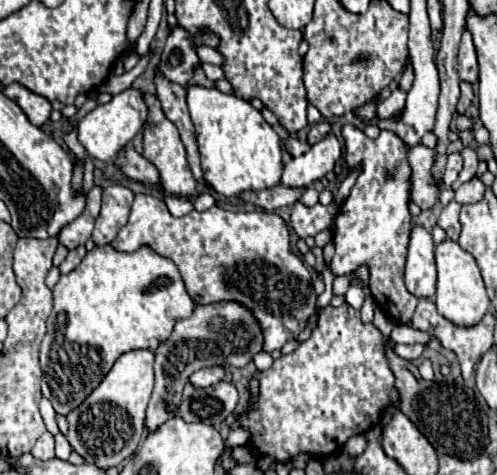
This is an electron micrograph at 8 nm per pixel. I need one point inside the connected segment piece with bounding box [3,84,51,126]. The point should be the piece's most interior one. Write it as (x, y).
(38, 109)

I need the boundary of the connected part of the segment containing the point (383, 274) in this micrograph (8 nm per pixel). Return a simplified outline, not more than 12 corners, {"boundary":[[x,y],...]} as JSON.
{"boundary":[[345,124],[357,182],[333,224],[333,276],[367,264],[397,324],[411,236],[407,144]]}

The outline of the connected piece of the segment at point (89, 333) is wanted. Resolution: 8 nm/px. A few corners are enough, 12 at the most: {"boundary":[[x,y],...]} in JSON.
{"boundary":[[95,246],[59,278],[43,396],[67,416],[115,360],[195,310],[153,250]]}

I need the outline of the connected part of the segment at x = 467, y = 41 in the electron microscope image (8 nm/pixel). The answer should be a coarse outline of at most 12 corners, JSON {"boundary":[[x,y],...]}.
{"boundary":[[465,28],[457,72],[477,84],[479,64],[471,32]]}

